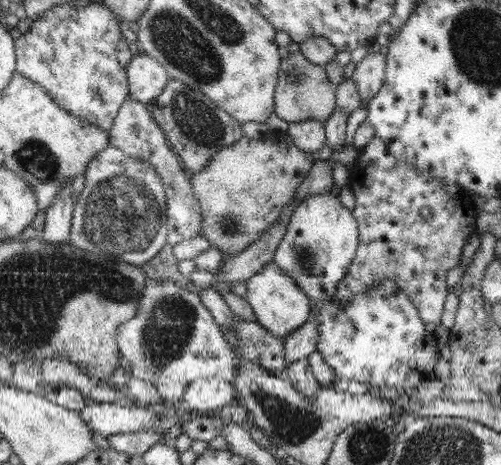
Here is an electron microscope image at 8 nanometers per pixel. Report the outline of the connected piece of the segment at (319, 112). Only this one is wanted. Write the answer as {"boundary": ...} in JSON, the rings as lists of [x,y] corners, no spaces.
{"boundary":[[[299,51],[289,52],[287,57],[279,64],[278,83],[275,85],[275,112],[286,122],[299,122],[302,120],[316,120],[323,122],[335,108],[335,89],[327,80],[323,66],[308,61]]]}

